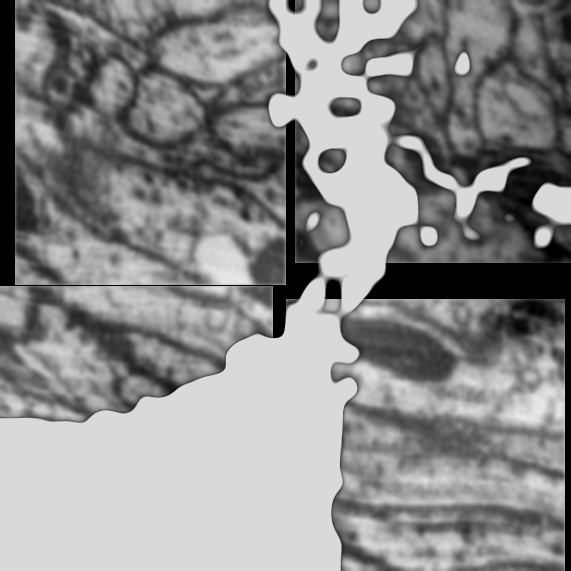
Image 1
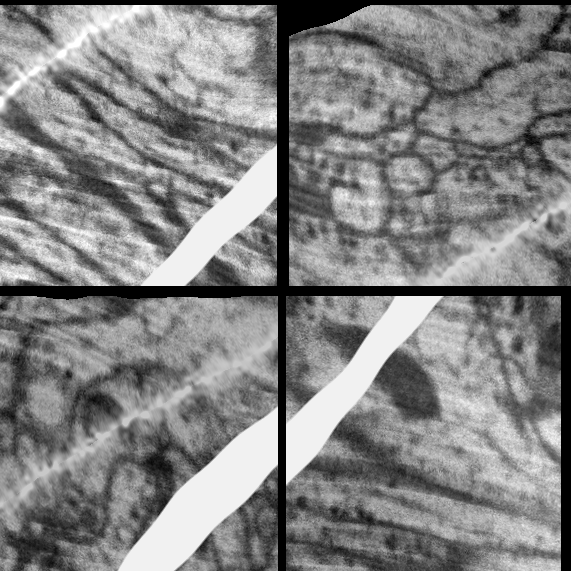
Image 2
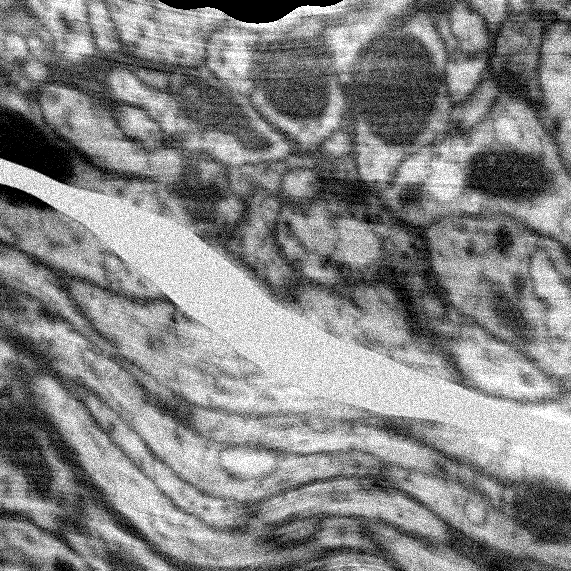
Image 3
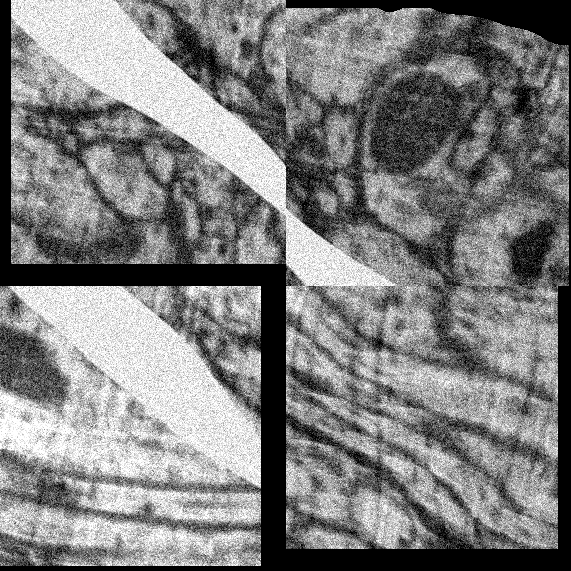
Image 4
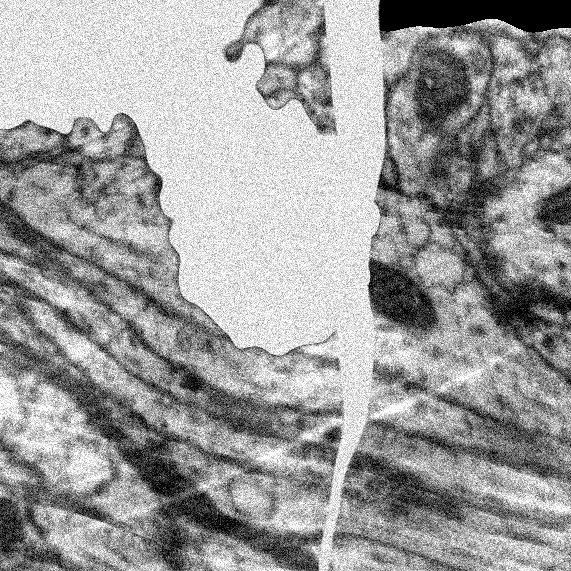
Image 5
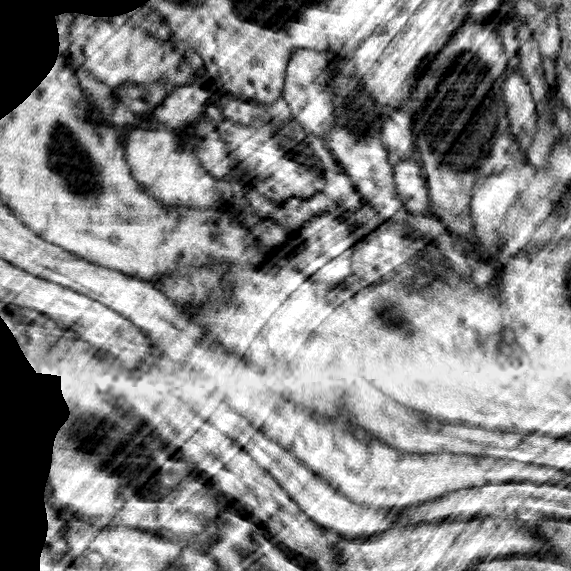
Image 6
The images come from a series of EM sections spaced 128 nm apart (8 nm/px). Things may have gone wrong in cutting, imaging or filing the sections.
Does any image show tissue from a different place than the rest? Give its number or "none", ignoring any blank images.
none

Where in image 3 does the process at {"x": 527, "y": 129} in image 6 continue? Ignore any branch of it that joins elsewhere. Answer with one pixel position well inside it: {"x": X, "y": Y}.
{"x": 465, "y": 75}

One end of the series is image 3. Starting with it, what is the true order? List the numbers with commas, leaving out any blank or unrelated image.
3, 6, 4, 5, 2, 1

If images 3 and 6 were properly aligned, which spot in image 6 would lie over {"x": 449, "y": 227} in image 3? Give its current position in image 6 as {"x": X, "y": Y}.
{"x": 520, "y": 276}

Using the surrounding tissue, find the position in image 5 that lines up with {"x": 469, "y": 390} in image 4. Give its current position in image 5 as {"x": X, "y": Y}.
{"x": 184, "y": 333}

